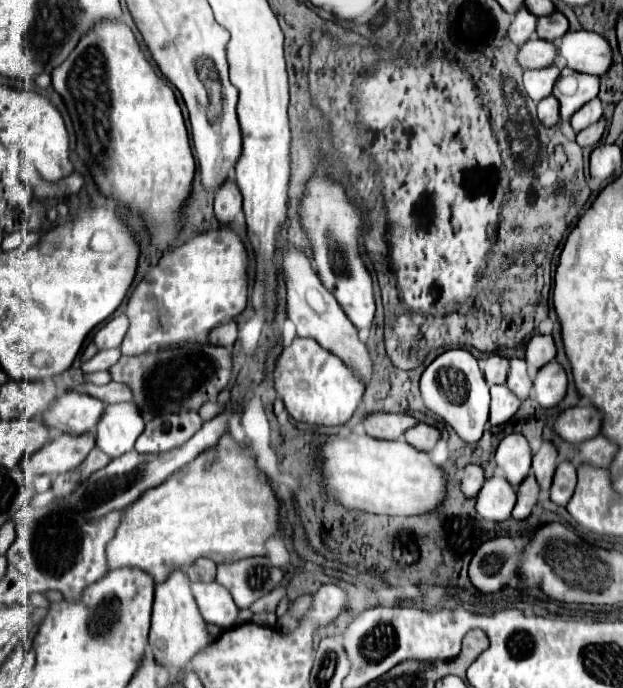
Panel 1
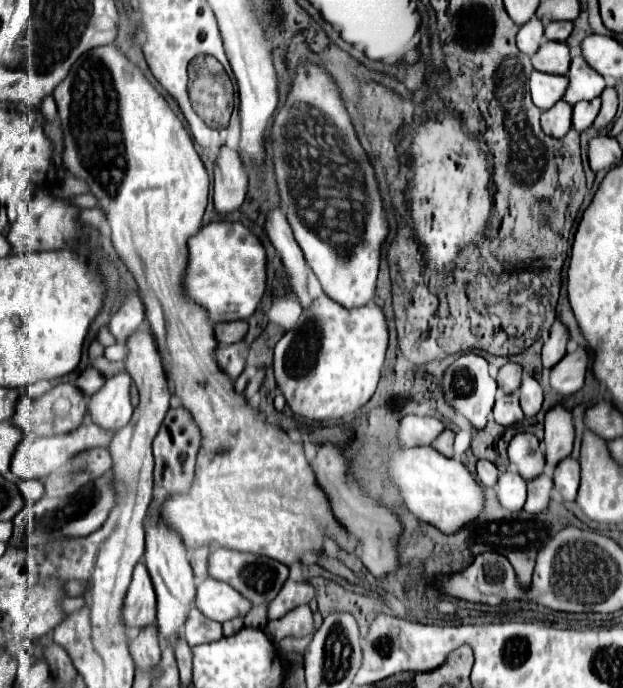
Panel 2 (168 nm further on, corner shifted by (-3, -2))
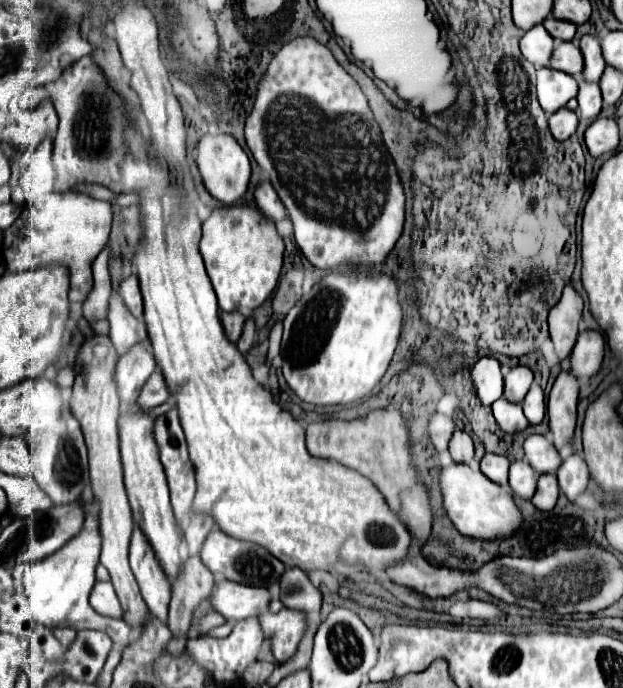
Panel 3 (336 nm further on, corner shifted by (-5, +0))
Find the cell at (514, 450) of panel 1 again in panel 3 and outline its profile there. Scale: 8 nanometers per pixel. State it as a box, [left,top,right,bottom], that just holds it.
[524,434,562,474]

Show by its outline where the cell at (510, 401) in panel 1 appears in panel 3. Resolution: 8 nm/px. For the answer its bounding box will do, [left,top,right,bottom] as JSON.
[492,398,528,434]

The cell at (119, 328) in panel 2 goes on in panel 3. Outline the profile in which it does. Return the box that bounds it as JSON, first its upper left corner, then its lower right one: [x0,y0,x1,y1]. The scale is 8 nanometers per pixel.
[120,274,142,318]

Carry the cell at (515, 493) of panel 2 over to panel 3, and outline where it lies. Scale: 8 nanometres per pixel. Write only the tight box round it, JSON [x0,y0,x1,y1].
[510,460,536,500]

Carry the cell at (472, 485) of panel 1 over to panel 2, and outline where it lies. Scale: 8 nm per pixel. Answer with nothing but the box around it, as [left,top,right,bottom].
[476,460,498,486]

